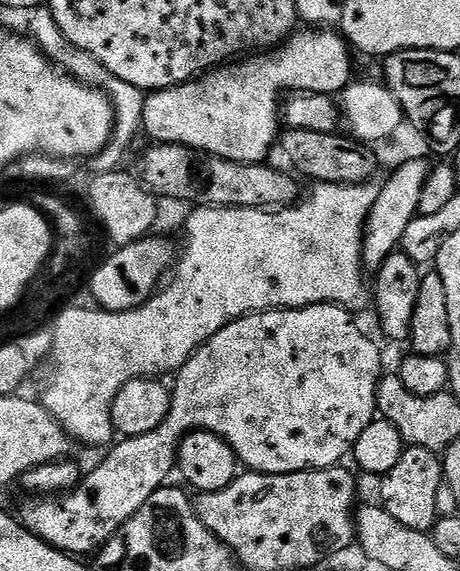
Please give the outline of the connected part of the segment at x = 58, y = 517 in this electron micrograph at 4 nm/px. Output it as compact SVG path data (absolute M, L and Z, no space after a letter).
M307 305L304 309L265 309L263 313L250 313L247 317L239 317L232 321L218 335L214 335L208 340L201 349L196 350L192 357L175 374L176 386L171 386L172 406L166 415L166 419L154 431L146 431L146 435L137 437L125 437L117 440L115 444L107 450L108 453L100 461L97 469L92 469L83 474L82 480L75 489L71 490L63 498L64 505L60 502L61 498L56 495L48 495L43 499L28 499L18 512L20 524L25 525L35 537L40 537L47 545L53 545L56 549L61 549L63 553L73 555L84 555L80 553L95 554L100 546L104 545L111 537L117 536L120 528L128 522L130 518L144 505L149 504L154 495L165 484L164 481L171 473L174 473L174 462L177 460L180 451L180 442L184 440L184 434L193 431L203 431L218 435L231 445L236 452L236 460L245 470L254 473L273 473L282 475L283 473L301 473L307 469L331 469L339 466L343 457L347 458L352 451L352 445L366 431L366 427L377 416L376 412L376 392L378 383L382 376L380 370L380 349L351 321L348 317L332 317L328 321L328 330L320 337L320 313L321 306Z

